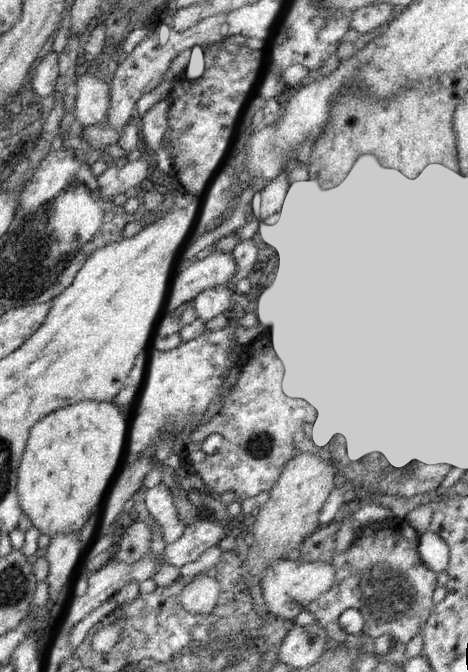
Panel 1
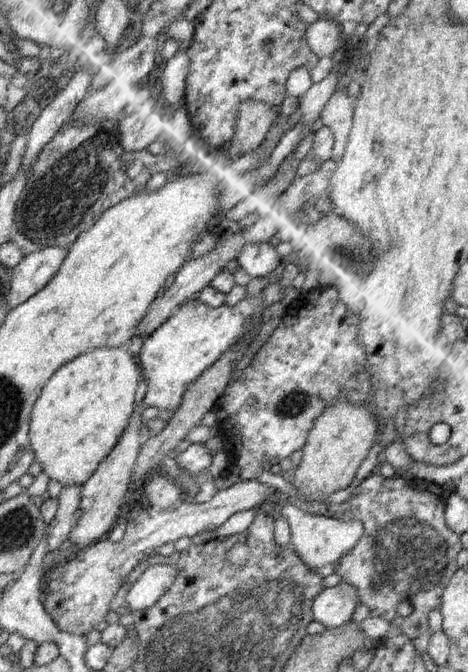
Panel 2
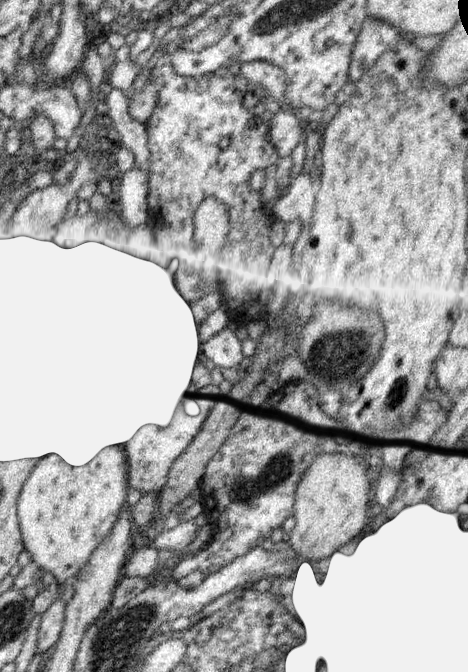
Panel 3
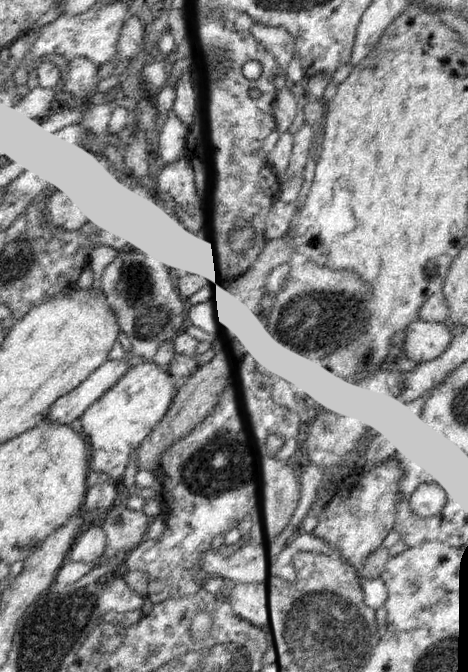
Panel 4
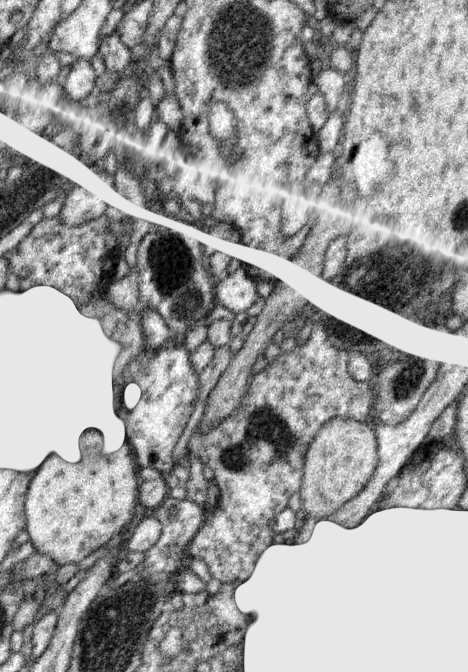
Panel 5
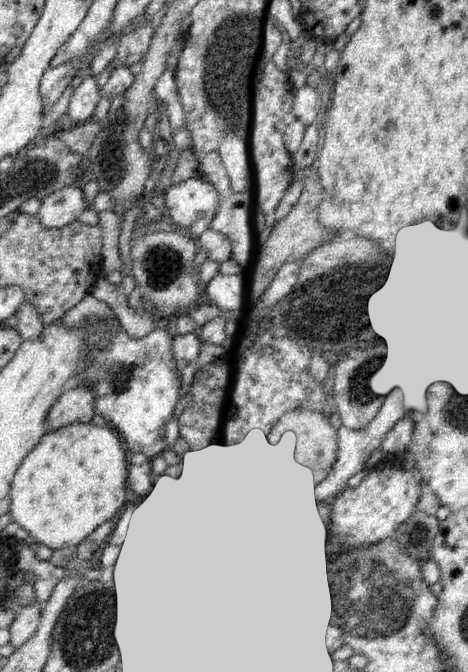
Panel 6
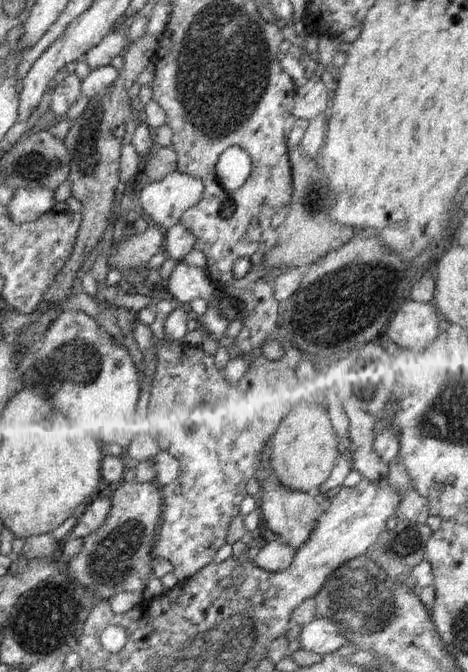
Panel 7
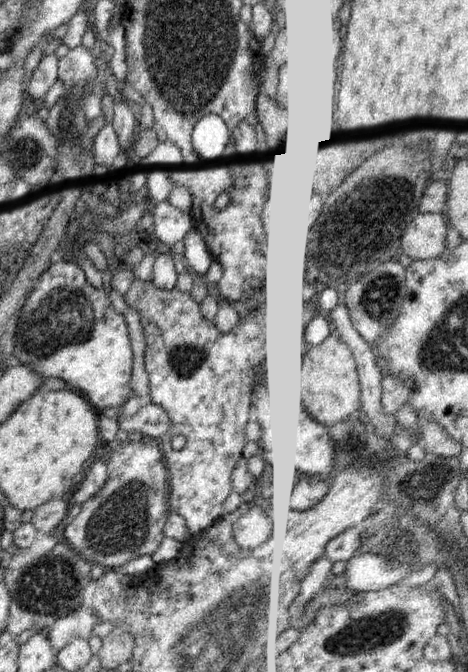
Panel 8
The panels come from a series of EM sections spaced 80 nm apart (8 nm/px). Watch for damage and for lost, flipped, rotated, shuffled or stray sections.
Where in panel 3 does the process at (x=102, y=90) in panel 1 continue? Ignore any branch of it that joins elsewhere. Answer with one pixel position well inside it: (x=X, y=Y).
(x=20, y=102)

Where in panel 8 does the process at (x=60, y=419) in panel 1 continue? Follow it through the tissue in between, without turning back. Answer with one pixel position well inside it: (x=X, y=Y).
(x=43, y=447)

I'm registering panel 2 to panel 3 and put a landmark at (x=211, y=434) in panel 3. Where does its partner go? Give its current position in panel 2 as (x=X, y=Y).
(x=225, y=361)

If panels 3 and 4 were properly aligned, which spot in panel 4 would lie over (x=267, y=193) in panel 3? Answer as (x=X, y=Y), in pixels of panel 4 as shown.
(x=264, y=161)

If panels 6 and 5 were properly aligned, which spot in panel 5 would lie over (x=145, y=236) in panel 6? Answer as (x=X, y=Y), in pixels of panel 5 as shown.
(x=155, y=234)

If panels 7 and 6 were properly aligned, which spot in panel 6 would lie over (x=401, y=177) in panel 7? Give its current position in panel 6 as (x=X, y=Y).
(x=400, y=171)

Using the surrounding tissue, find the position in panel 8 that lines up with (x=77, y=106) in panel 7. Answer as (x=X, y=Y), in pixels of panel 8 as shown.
(x=56, y=84)

